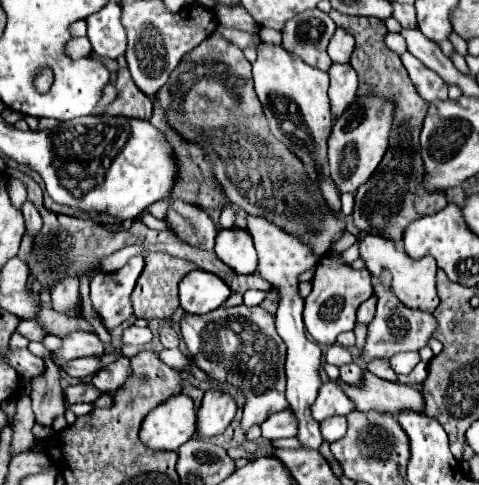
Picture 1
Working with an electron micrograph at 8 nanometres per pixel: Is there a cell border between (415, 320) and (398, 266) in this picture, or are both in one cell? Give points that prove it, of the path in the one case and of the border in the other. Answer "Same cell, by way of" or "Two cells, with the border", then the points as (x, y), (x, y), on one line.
Two cells, with the border (373, 278), (380, 276), (380, 273), (387, 269), (392, 274), (392, 291), (405, 306), (433, 313)

